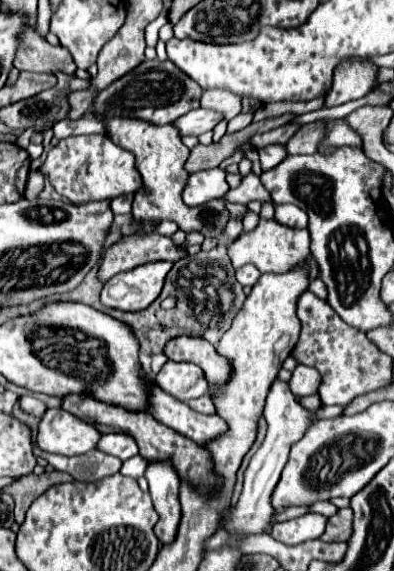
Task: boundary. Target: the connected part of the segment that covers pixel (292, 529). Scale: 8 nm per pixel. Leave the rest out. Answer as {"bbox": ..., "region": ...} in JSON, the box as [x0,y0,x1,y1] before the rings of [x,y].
{"bbox":[270,515,326,545],"region":[[[302,515],[298,519],[292,521],[284,521],[284,523],[274,523],[270,529],[270,535],[274,539],[278,539],[280,543],[286,545],[296,545],[296,543],[304,543],[310,539],[318,539],[324,533],[326,527],[326,517],[324,515]]]}

